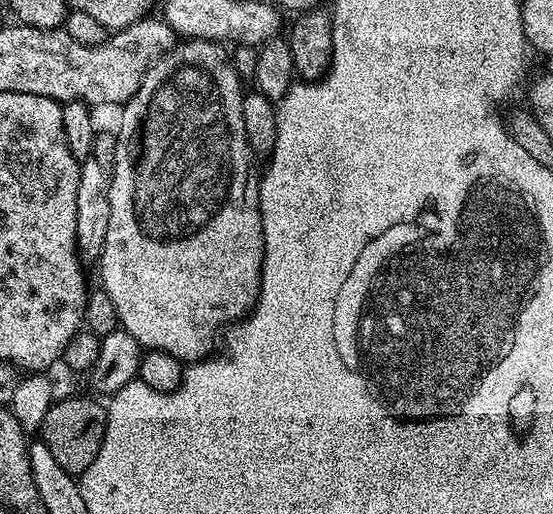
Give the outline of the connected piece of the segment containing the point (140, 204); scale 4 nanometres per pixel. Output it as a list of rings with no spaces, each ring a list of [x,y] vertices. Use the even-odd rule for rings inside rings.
[[[184,39],[177,42],[176,46],[171,47],[148,68],[132,98],[123,104],[120,131],[115,132],[116,160],[110,169],[112,179],[107,180],[110,219],[106,228],[105,247],[98,260],[100,279],[104,282],[101,283],[102,289],[110,293],[110,301],[114,301],[114,309],[118,309],[120,327],[128,331],[141,348],[165,351],[185,365],[205,358],[213,350],[212,338],[216,330],[218,335],[221,328],[233,321],[243,320],[256,306],[256,299],[260,296],[260,270],[264,268],[260,179],[258,171],[252,168],[254,152],[246,133],[246,121],[242,117],[245,92],[240,91],[242,78],[236,72],[229,52],[224,52],[220,47],[223,46],[219,42],[210,39]]]

